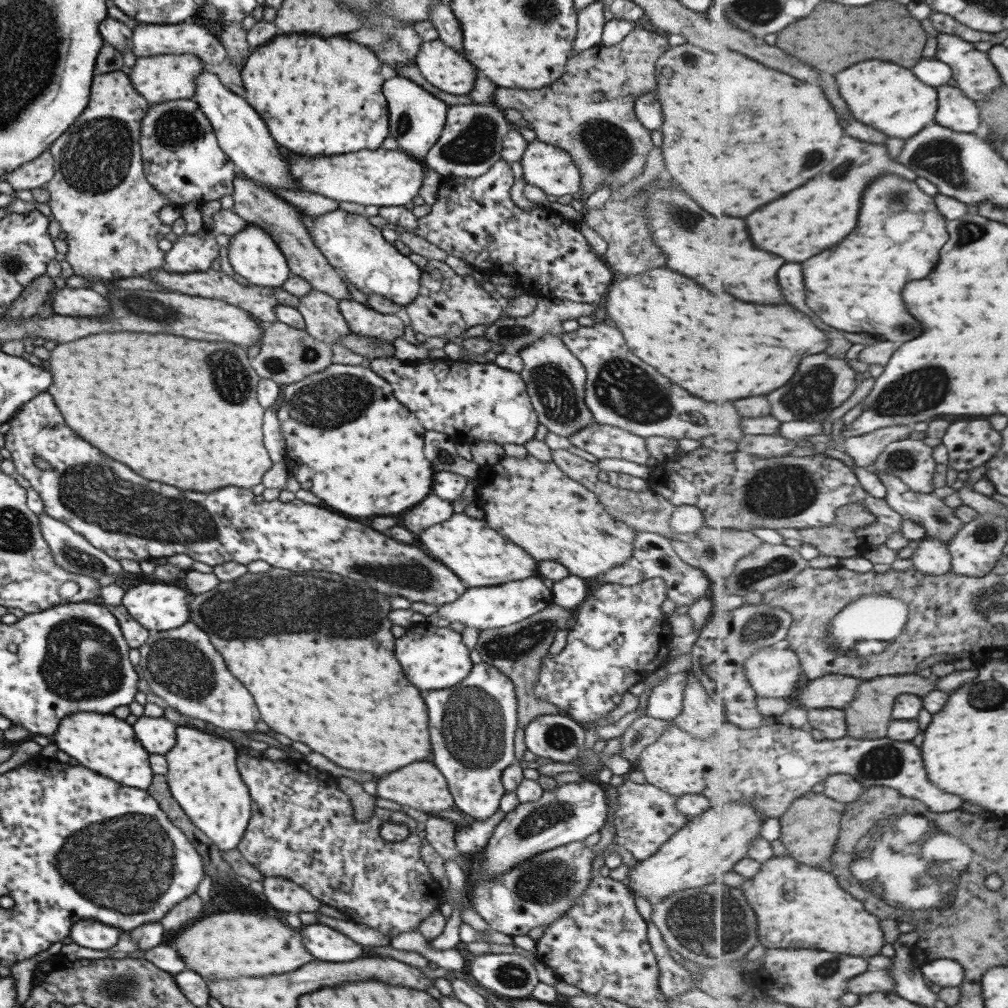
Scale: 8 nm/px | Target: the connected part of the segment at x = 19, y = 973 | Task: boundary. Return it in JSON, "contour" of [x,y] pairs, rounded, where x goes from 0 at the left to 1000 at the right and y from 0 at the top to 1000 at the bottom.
{"contour":[[[55,935],[49,940],[34,946],[32,949],[12,956],[10,968],[14,970],[17,997],[23,997],[24,992],[28,991],[36,957],[40,953],[49,951],[51,948],[59,949],[59,940],[61,938],[60,935]]]}

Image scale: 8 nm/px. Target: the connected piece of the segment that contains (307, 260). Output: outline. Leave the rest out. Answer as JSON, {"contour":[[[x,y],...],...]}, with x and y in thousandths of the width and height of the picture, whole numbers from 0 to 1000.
{"contour":[[[232,176],[230,185],[231,202],[228,208],[242,219],[260,226],[269,235],[269,238],[273,239],[283,255],[289,273],[301,276],[311,288],[325,292],[335,299],[340,296],[348,297],[338,271],[322,258],[319,250],[313,247],[291,203],[275,196],[271,190],[255,185],[247,178]]]}

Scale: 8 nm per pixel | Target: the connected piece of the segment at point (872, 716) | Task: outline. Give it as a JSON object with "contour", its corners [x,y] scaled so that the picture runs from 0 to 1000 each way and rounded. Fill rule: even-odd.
{"contour":[[[912,669],[881,670],[858,676],[851,683],[851,688],[837,702],[841,720],[841,730],[850,733],[870,734],[881,730],[881,722],[886,714],[887,698],[895,688],[917,691],[929,684],[932,673],[922,671],[914,673]]]}

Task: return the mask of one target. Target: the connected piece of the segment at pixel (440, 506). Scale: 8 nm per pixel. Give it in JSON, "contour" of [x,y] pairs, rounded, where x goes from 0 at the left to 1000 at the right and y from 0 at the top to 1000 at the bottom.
{"contour":[[[424,492],[420,498],[410,502],[404,510],[400,510],[400,524],[408,530],[416,530],[420,524],[428,520],[436,520],[449,510],[447,498],[436,496],[434,492]]]}

